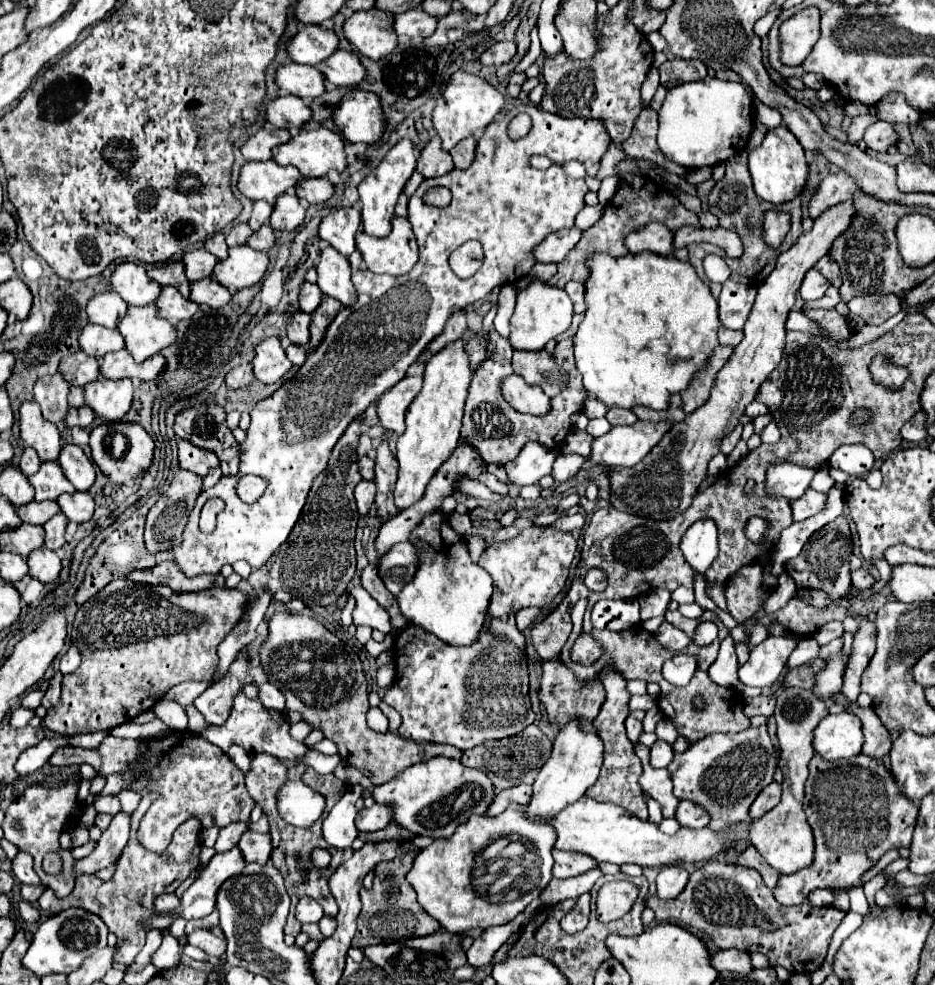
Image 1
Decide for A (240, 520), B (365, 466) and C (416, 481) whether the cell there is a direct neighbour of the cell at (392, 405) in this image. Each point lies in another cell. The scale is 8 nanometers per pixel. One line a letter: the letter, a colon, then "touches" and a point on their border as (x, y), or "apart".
A: touches (390, 388)
B: apart
C: touches (410, 404)

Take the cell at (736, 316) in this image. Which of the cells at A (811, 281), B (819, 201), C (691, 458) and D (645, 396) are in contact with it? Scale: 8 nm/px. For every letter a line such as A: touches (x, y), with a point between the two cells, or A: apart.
A: apart
B: apart
C: touches (751, 308)
D: touches (717, 313)

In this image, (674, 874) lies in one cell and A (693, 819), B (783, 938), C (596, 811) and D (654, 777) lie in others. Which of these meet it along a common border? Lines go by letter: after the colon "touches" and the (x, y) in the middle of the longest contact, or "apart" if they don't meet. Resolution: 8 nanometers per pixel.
A: apart
B: touches (677, 894)
C: touches (668, 865)
D: apart

